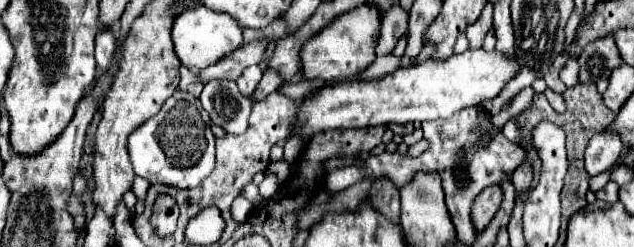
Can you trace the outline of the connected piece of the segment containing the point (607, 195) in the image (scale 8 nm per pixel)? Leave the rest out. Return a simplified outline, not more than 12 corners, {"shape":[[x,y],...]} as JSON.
{"shape":[[608,182],[596,192],[598,200],[618,202],[618,186]]}

